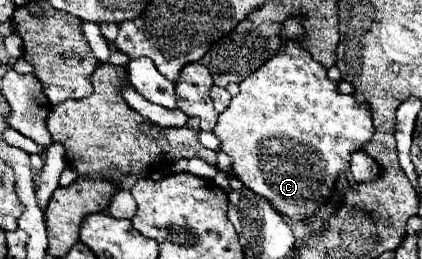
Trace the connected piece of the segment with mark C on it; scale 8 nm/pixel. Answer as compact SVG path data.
M287 19L283 23L281 37L287 39L287 47L239 83L239 95L235 95L229 107L219 115L213 133L221 143L219 149L233 159L235 175L247 189L269 201L279 213L293 221L307 223L331 203L339 175L349 173L351 155L363 151L375 135L375 127L369 105L359 103L353 95L339 93L337 85L329 81L327 69L297 45L297 37L303 33L299 21L301 19Z

